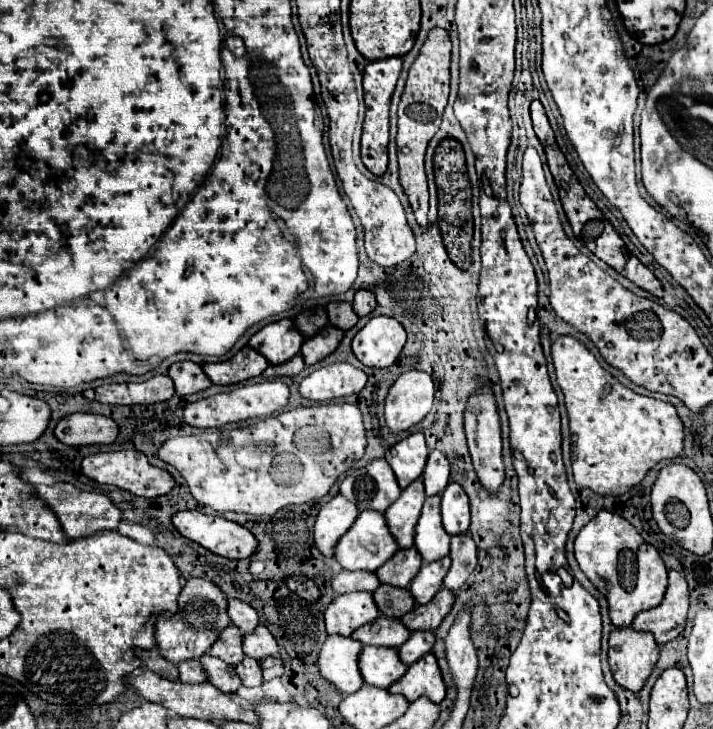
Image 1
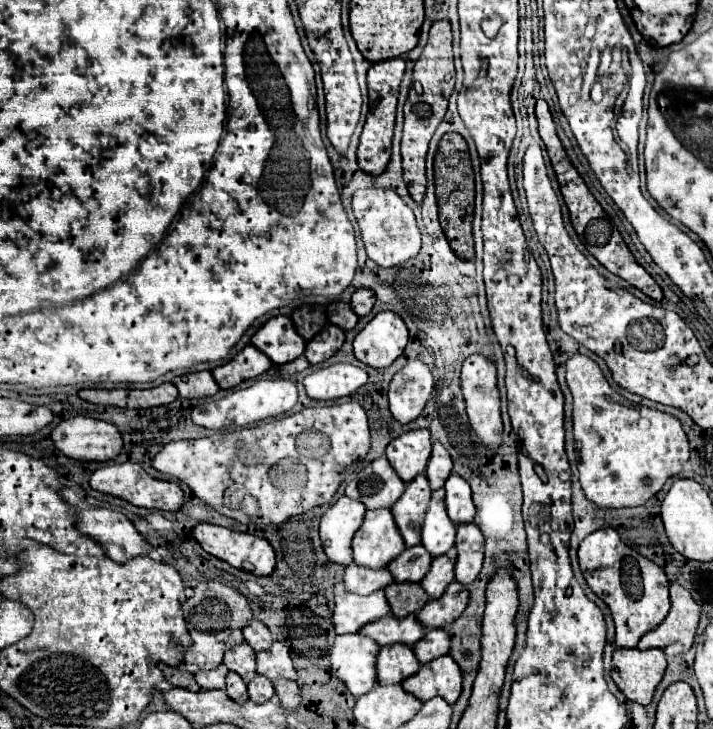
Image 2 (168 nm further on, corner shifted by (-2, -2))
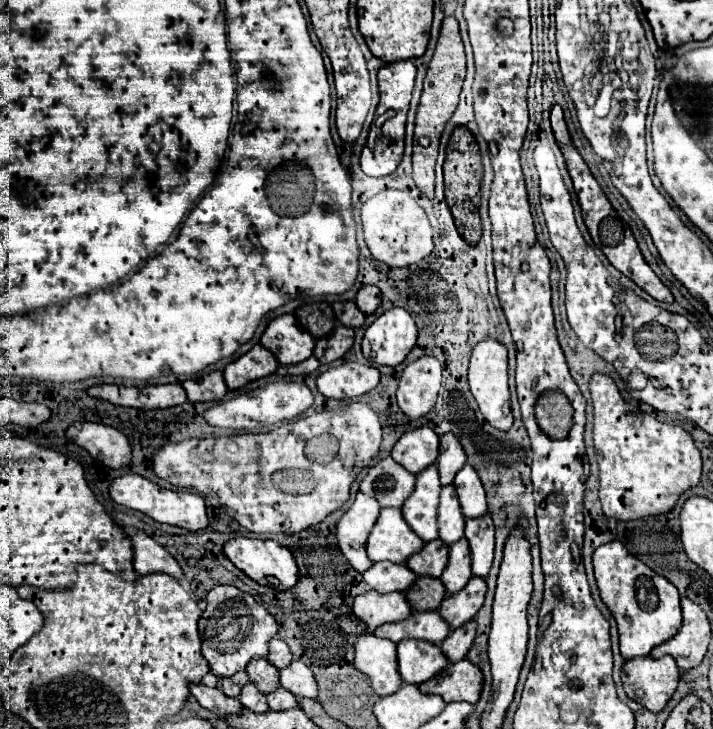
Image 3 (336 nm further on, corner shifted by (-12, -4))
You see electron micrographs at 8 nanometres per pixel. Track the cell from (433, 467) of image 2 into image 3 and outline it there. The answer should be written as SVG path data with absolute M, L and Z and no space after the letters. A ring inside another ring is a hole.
M444 434L440 438L440 456L438 456L438 470L440 470L440 484L448 486L452 484L456 472L466 464L466 454L462 446L458 444L456 436Z

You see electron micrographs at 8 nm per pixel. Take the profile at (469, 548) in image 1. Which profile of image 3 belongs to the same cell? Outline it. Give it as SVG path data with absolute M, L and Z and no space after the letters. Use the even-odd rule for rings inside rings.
M480 516L466 520L466 540L472 552L472 574L486 578L494 556L494 524L492 518Z

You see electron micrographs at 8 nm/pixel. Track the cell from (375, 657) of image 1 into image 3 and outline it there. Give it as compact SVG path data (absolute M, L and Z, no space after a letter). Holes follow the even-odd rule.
M404 640L398 644L398 672L408 684L422 684L434 678L446 664L446 656L430 642Z

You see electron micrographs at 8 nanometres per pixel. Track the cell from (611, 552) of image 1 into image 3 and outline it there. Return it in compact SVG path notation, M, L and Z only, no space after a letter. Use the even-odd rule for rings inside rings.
M618 540L598 546L594 550L594 576L600 588L602 602L610 608L618 622L620 652L626 660L636 656L648 656L650 650L668 638L672 638L680 624L680 594L672 582L652 572L642 560L632 556Z

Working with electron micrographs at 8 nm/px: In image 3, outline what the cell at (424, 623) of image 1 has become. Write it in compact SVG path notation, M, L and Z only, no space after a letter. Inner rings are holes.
M474 576L460 592L444 598L444 602L438 608L438 614L450 624L452 630L460 628L462 624L476 616L476 612L484 604L484 594L486 594L484 578Z

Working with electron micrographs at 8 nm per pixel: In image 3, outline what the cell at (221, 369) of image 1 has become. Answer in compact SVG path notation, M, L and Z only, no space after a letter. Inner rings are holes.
M256 344L250 352L246 352L244 356L240 356L238 360L230 362L224 368L224 380L230 390L238 390L252 380L276 372L276 368L278 368L278 360L272 356L272 352Z

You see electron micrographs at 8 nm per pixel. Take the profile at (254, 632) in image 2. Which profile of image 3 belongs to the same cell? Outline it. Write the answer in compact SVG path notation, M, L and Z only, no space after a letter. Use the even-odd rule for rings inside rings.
M272 638L268 644L268 660L276 666L276 668L286 668L292 662L292 652L288 648L288 644L280 638Z

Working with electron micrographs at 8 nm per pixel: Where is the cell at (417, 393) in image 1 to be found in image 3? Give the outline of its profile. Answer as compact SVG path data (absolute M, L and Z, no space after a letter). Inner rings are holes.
M422 356L410 362L402 372L396 392L400 410L410 420L426 416L436 404L440 382L442 382L442 366L436 358Z

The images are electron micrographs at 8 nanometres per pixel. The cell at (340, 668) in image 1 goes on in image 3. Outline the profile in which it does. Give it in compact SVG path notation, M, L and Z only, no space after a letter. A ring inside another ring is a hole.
M360 634L354 644L354 668L370 680L378 696L388 696L402 686L396 664L396 644L392 640Z

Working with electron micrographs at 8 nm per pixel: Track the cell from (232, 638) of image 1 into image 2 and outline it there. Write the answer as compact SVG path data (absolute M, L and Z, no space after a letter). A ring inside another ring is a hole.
M248 644L234 646L234 650L228 650L224 664L228 670L240 674L246 684L256 676L256 652Z

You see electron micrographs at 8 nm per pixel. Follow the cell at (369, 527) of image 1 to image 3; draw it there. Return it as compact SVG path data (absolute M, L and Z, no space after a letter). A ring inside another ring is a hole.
M382 508L368 536L366 552L372 562L406 562L422 546L424 542L404 522L400 508Z

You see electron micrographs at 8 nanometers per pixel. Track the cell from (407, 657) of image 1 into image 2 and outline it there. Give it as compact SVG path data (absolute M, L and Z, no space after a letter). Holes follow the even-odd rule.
M428 630L426 636L414 644L414 652L422 664L450 652L450 634L446 630Z

